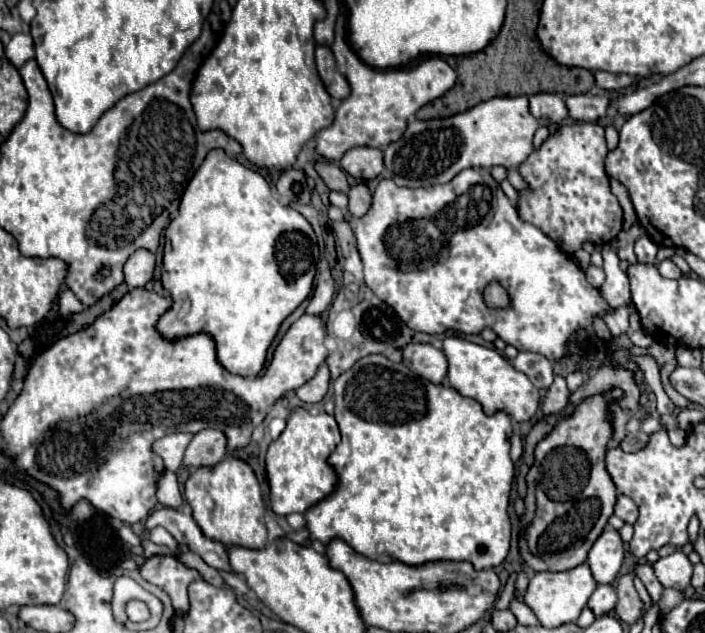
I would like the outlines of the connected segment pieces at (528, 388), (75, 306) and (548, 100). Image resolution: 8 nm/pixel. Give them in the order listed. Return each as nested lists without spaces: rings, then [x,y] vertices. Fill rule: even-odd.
[[[447,336],[443,340],[443,354],[447,356],[447,380],[449,384],[467,398],[477,400],[487,414],[497,410],[505,410],[513,420],[523,422],[529,420],[539,408],[539,390],[531,384],[531,380],[515,370],[511,362],[499,354],[497,350],[473,344],[461,336]]]
[[[65,288],[65,290],[59,294],[59,308],[61,308],[61,314],[63,314],[63,316],[71,316],[71,314],[75,314],[75,312],[81,312],[85,306],[83,306],[83,302],[81,302],[69,288]]]
[[[533,94],[529,96],[529,112],[539,120],[539,124],[549,126],[567,118],[567,108],[557,94]]]

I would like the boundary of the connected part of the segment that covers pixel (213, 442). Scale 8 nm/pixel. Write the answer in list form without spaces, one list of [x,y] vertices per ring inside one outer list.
[[[205,428],[197,432],[187,446],[183,464],[189,468],[197,466],[213,466],[227,456],[227,436],[223,430]]]

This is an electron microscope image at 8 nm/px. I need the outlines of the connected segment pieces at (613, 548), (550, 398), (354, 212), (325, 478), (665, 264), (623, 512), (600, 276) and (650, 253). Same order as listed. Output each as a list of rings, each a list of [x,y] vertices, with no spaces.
[[[605,528],[589,550],[587,564],[599,584],[611,584],[623,564],[623,542],[615,528]]]
[[[555,376],[555,382],[551,384],[551,388],[547,390],[547,396],[543,400],[543,414],[557,414],[561,410],[565,410],[565,406],[569,404],[569,396],[571,392],[567,390],[567,382],[563,376]]]
[[[359,182],[359,184],[351,186],[347,196],[349,196],[349,212],[355,218],[363,216],[369,210],[371,202],[373,202],[373,194],[371,194],[371,190],[365,182]]]
[[[303,408],[291,412],[287,428],[267,450],[267,480],[271,488],[271,510],[275,514],[287,516],[291,512],[307,512],[311,506],[333,494],[339,476],[329,464],[329,456],[339,440],[341,434],[333,416],[325,412],[311,416]]]
[[[663,260],[663,262],[657,266],[657,270],[659,270],[665,278],[681,278],[681,276],[683,276],[683,272],[681,272],[671,260]]]
[[[617,496],[617,504],[615,504],[615,514],[627,522],[627,524],[633,524],[637,520],[637,506],[635,502],[629,498],[629,496]]]
[[[593,264],[585,270],[585,274],[587,274],[589,284],[591,284],[591,286],[595,286],[595,288],[599,288],[599,286],[601,286],[601,282],[605,280],[605,272],[603,272],[603,268],[593,266]]]
[[[647,234],[639,236],[637,242],[635,242],[635,254],[637,254],[637,258],[639,258],[641,262],[649,262],[649,264],[651,264],[651,262],[655,260],[657,250],[659,250],[659,246],[657,246]]]

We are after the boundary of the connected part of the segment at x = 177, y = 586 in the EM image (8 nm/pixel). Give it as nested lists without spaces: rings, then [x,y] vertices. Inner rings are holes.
[[[155,554],[155,556],[147,558],[145,564],[139,568],[139,572],[147,582],[165,590],[173,600],[173,608],[183,610],[183,612],[187,610],[187,606],[185,606],[187,604],[187,598],[185,598],[187,586],[195,580],[203,580],[197,570],[185,566],[179,558],[169,556],[169,554],[167,556]]]

